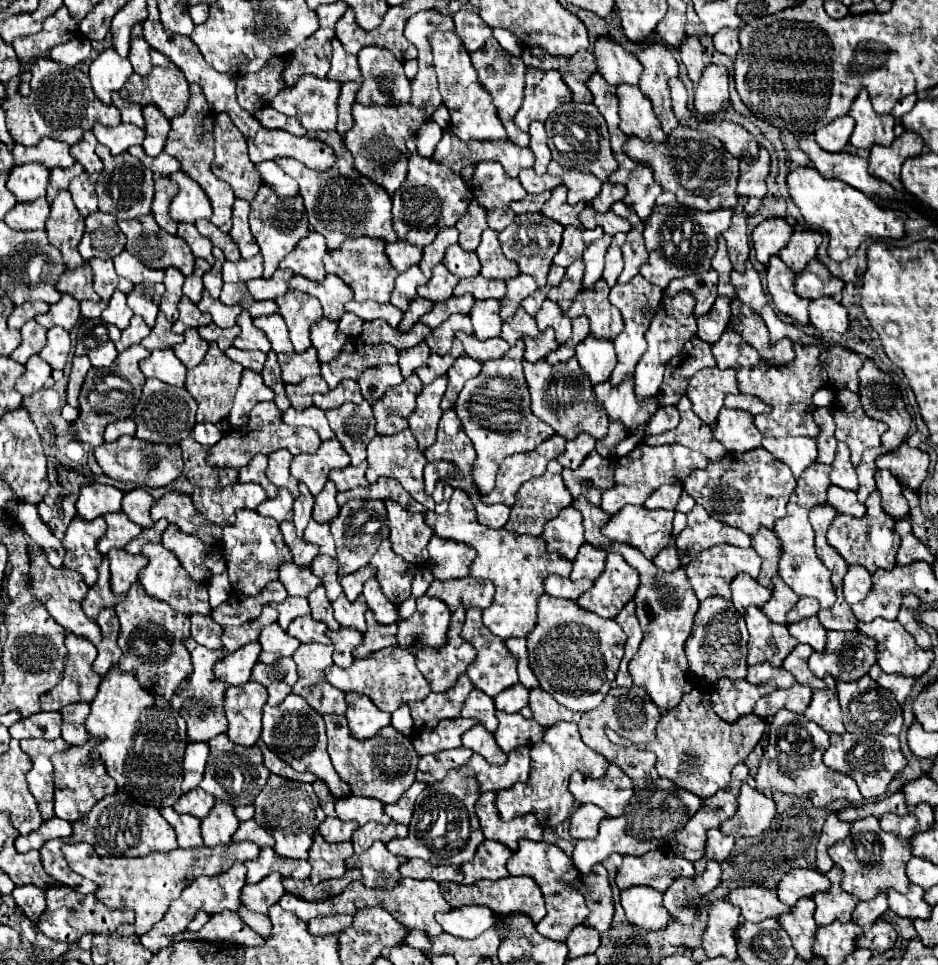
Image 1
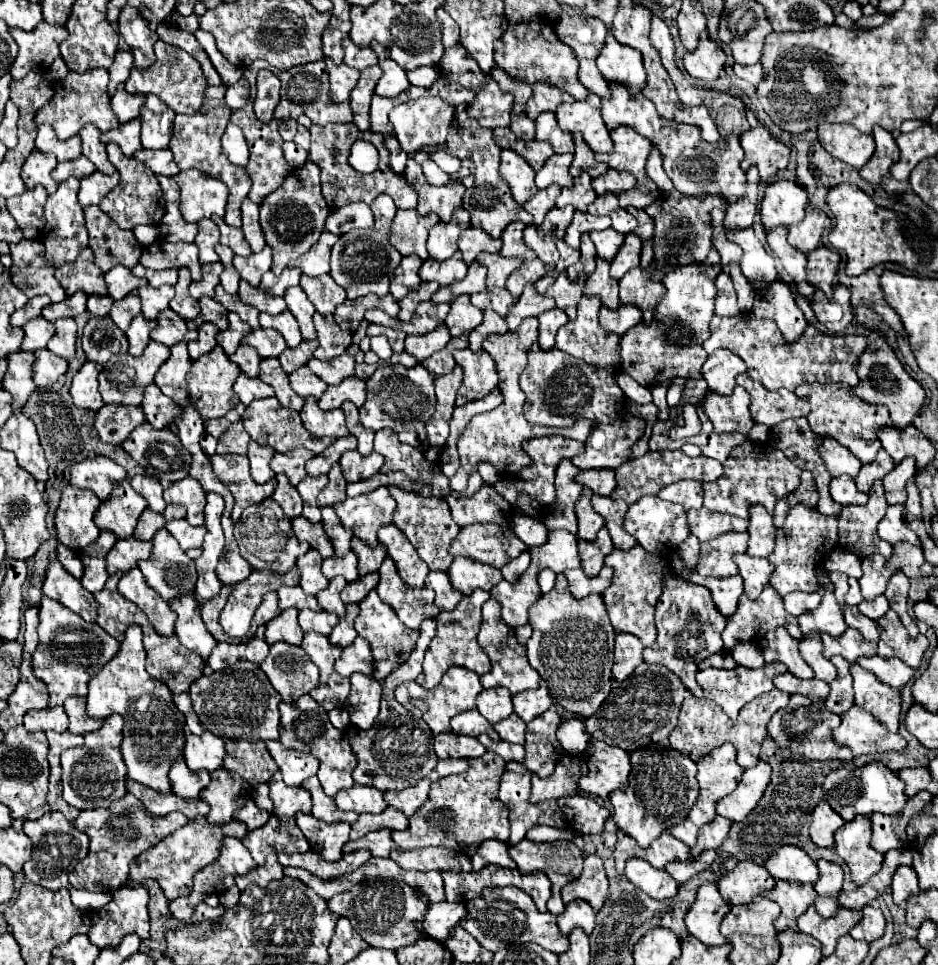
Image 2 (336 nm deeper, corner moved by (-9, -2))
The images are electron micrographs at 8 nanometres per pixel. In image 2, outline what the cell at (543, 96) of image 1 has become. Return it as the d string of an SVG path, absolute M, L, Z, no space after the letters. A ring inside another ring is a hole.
M533 84L533 98L527 102L527 116L535 120L543 112L555 112L559 104L573 104L573 96L565 92L557 92L557 88L549 88L549 84Z

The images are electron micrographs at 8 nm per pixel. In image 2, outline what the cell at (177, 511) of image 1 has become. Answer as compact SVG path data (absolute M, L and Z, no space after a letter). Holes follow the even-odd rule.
M185 476L183 480L171 484L165 492L163 492L163 500L167 504L177 504L177 506L185 506L187 508L187 516L185 520L191 526L203 526L205 518L203 518L203 508L205 508L205 492L199 486L197 480L193 480L191 476Z

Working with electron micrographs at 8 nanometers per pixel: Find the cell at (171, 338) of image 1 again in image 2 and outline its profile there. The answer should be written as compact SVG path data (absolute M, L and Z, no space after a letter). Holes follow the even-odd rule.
M167 308L167 310L163 310L163 312L159 314L159 318L157 318L157 328L151 332L151 338L153 338L155 342L165 344L165 346L173 346L173 344L177 344L177 342L185 342L187 332L189 332L189 330L187 330L185 320L183 320L177 312L173 312L171 308Z

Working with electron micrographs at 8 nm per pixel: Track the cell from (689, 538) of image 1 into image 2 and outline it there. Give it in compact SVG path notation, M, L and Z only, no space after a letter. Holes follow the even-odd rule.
M707 508L689 510L687 518L689 518L691 532L701 542L715 540L717 536L721 536L725 532L747 532L747 524L749 524L749 520L741 520L741 518L731 516L731 514L709 512Z

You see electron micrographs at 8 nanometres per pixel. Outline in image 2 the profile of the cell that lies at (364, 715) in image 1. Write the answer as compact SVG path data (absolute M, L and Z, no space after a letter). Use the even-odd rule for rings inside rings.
M361 674L351 676L347 712L355 726L363 730L373 728L373 722L379 714L379 702L381 702L381 682L369 680Z

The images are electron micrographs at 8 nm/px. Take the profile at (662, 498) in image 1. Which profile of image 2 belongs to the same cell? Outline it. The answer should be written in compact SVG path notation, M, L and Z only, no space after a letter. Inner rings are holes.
M681 480L677 484L669 484L669 488L663 488L657 496L661 500L681 504L685 510L701 508L701 504L703 504L703 482L701 480Z

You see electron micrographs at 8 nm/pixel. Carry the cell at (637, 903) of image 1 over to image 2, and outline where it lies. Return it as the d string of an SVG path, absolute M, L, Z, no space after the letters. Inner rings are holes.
M639 858L629 860L625 868L625 876L635 888L643 890L653 900L669 900L677 894L679 888L677 884L673 884L673 878L665 870L657 870Z

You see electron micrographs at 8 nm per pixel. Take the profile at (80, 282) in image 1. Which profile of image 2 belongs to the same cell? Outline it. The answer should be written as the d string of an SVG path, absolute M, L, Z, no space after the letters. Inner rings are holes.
M85 248L81 252L81 260L75 260L73 264L65 264L55 270L55 276L59 284L65 288L67 296L73 296L75 292L85 294L107 294L107 286L103 280L103 272L93 264L93 252Z

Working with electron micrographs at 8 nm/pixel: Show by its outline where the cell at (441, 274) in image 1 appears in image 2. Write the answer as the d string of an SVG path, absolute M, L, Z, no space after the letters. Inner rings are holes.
M459 250L441 264L433 264L433 260L425 260L421 266L421 280L435 280L441 286L451 286L453 282L459 282L465 276L467 276L467 264L463 262Z

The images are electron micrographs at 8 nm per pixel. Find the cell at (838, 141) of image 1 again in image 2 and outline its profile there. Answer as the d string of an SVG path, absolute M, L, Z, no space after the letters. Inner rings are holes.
M821 122L817 130L819 130L821 146L835 158L855 168L861 168L875 150L873 136L857 132L857 128L849 124Z

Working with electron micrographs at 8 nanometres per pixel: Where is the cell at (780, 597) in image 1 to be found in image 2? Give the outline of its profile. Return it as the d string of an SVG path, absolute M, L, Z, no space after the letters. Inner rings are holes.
M793 506L789 510L785 524L777 530L775 552L773 556L769 556L769 562L775 566L769 578L769 584L777 590L779 596L785 596L795 590L801 590L801 592L819 590L819 584L815 580L817 560L823 560L827 552L833 550L835 544L837 544L837 518L823 516L815 508Z

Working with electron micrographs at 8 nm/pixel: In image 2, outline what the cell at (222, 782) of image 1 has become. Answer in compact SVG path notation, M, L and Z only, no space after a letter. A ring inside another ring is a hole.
M227 740L227 756L223 768L237 772L251 786L267 782L273 776L273 772L279 770L273 756L265 748L265 742L261 740L259 742Z

